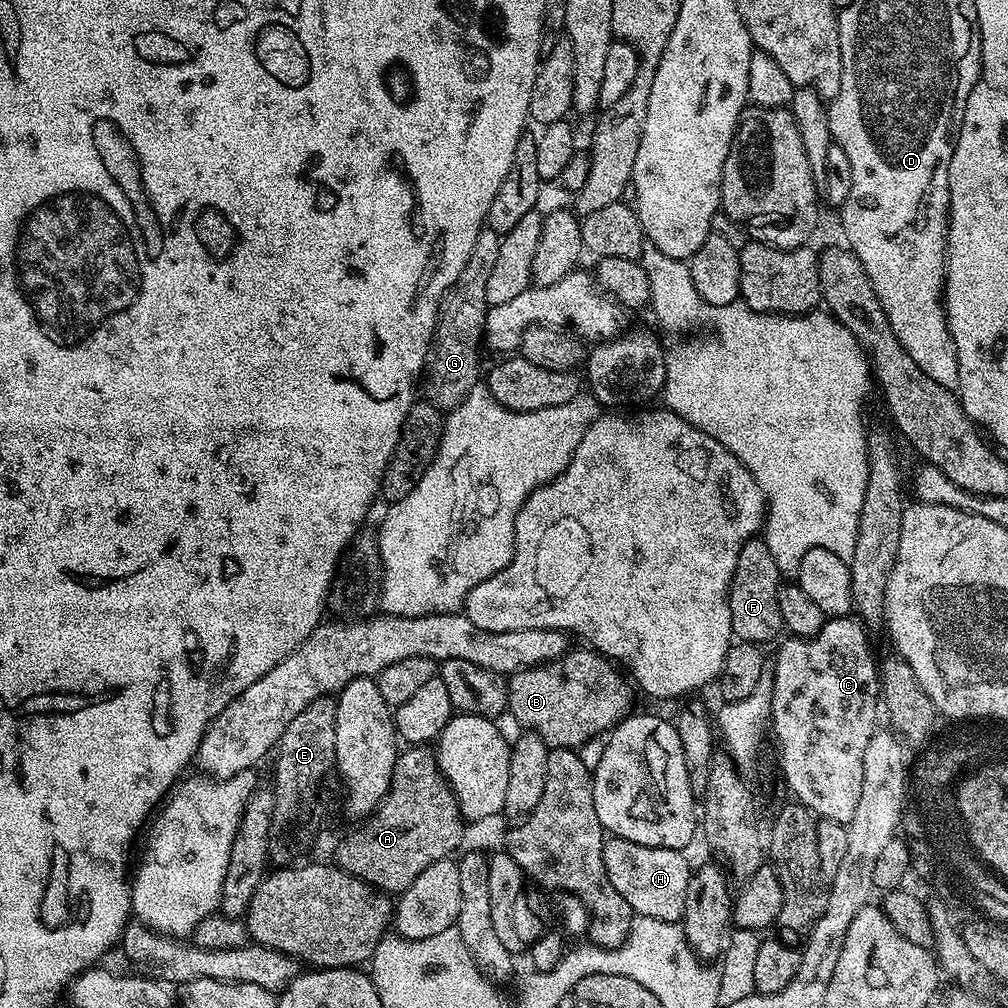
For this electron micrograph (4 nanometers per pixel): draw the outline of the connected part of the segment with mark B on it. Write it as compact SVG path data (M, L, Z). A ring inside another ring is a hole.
M573 647L558 659L551 660L549 664L539 664L537 668L524 668L521 672L513 672L508 680L510 716L521 724L521 729L538 733L549 749L579 749L581 747L579 744L584 744L587 740L594 739L595 736L603 737L633 711L634 688L622 675L621 669L607 656L601 656L591 647L580 647L584 648Z

